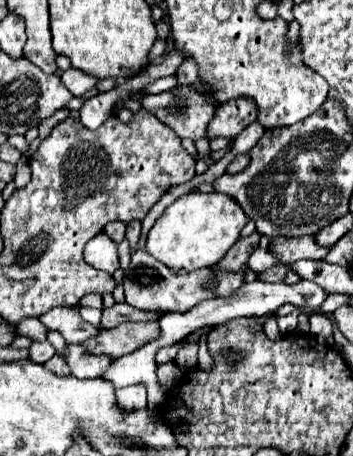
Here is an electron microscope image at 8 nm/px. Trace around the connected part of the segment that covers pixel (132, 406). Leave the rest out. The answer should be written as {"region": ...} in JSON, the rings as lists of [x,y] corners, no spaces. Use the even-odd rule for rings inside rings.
{"region":[[[132,384],[126,388],[116,390],[116,398],[118,398],[118,406],[122,406],[124,410],[138,410],[146,406],[146,386],[144,384]]]}

